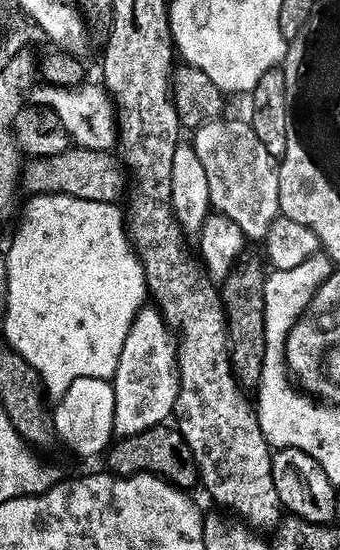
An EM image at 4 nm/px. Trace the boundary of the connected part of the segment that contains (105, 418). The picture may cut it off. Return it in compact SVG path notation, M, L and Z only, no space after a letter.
M79 377L71 381L67 393L56 400L51 414L56 438L66 443L81 459L93 459L114 442L115 393L110 380L99 377Z

